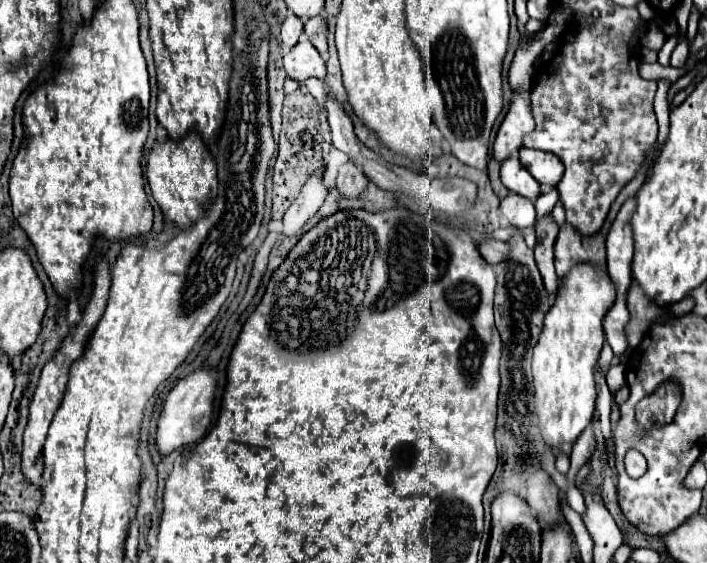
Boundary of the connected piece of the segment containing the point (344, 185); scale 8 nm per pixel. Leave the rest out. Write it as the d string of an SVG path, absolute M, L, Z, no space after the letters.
M347 161L341 169L339 169L339 177L337 177L337 191L341 197L345 199L355 199L361 195L361 191L365 189L367 179L363 177L361 169L357 169L351 161Z

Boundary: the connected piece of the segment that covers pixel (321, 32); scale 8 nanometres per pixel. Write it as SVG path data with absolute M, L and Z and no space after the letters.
M323 15L311 17L305 23L305 35L319 49L319 53L327 59L327 19Z

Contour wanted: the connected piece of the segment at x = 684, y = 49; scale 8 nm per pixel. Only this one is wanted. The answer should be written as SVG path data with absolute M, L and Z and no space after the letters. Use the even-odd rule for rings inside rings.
M683 37L671 55L671 67L683 67L687 57L689 57L689 47L687 47L687 39Z

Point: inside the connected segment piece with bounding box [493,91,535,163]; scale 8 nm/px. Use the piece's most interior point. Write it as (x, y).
(518, 122)

